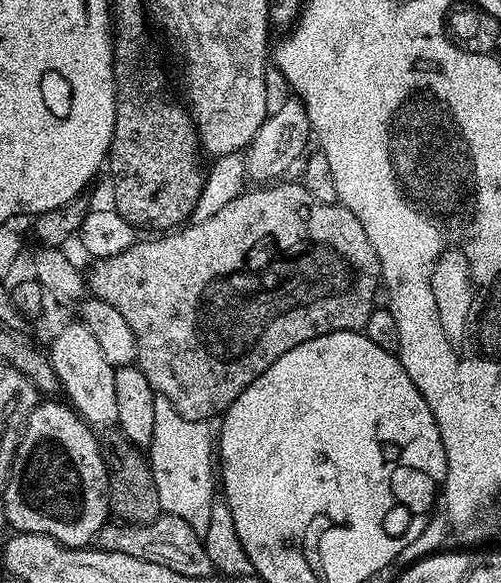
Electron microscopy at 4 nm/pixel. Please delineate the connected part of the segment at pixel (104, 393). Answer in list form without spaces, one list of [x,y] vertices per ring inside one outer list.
[[[75,322],[58,332],[58,337],[48,347],[48,355],[58,375],[61,391],[74,410],[91,426],[114,426],[116,418],[115,367],[110,365],[100,343],[93,337],[92,330],[82,322]]]

